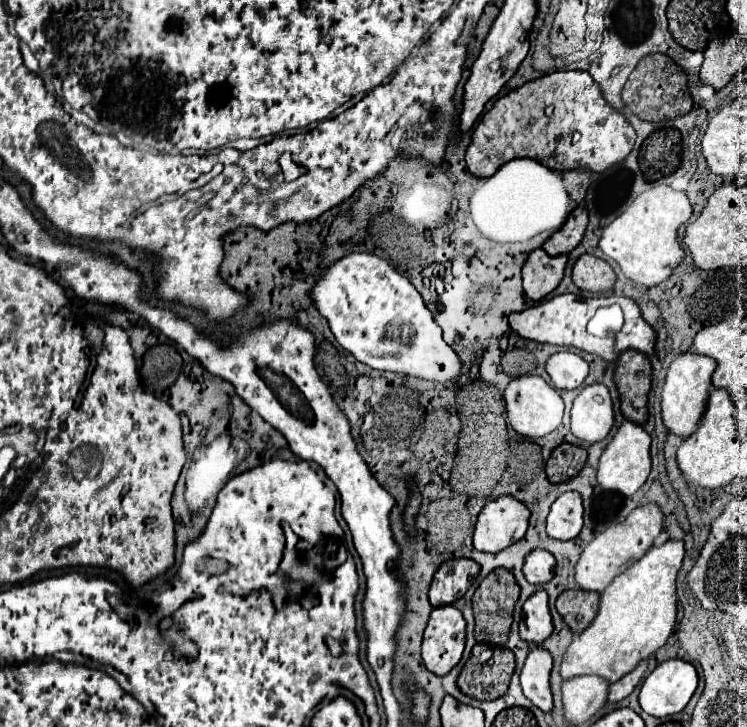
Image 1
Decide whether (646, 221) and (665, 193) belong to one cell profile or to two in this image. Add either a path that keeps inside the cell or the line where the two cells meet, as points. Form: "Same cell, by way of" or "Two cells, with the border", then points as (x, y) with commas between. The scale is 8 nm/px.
Same cell, by way of (656, 207)

